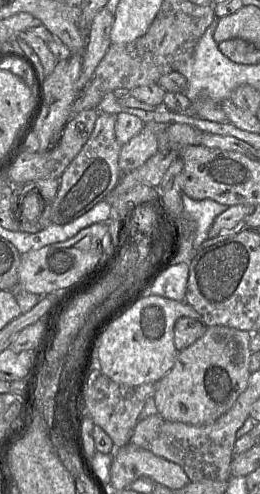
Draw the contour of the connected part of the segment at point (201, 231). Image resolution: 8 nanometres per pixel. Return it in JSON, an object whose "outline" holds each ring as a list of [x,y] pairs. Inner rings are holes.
{"outline":[[[183,191],[181,198],[187,218],[194,223],[193,249],[196,250],[208,239],[208,232],[215,218],[228,207],[212,199],[194,200]]]}

